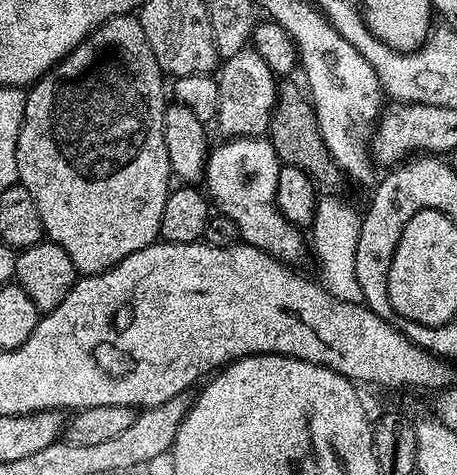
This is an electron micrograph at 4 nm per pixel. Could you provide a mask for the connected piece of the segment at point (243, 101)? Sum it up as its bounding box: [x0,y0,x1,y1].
[215,49,277,137]

